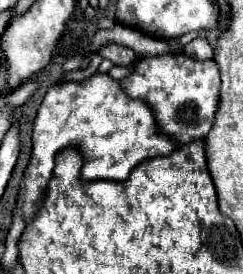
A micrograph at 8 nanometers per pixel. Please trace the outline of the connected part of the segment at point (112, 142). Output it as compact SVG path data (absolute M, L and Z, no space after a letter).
M92 75L82 83L60 83L52 85L38 109L32 129L32 157L24 171L24 179L18 191L18 209L24 223L34 217L42 207L42 197L46 195L48 181L54 169L54 155L66 147L80 151L84 165L80 177L84 181L112 179L124 181L130 171L152 157L168 155L176 149L174 141L160 133L154 125L154 115L144 101L130 99L110 75Z

